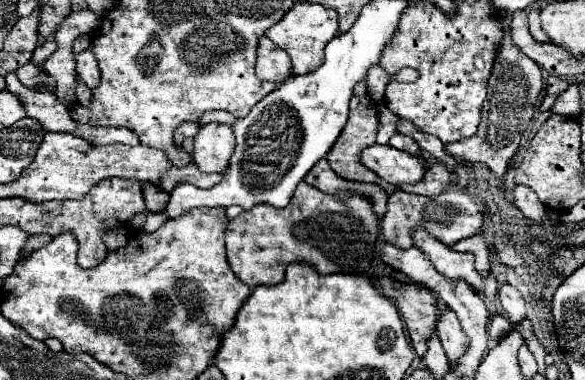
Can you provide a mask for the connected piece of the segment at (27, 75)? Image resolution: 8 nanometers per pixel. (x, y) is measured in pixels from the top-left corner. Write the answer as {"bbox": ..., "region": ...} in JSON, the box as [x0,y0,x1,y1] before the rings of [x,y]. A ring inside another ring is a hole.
{"bbox":[17,61,41,87],"region":[[[29,61],[29,63],[25,63],[21,69],[17,69],[17,77],[19,77],[19,81],[21,81],[25,87],[35,87],[35,77],[37,77],[39,71],[41,71],[41,67],[37,67],[37,65],[33,65],[33,63]]]}

